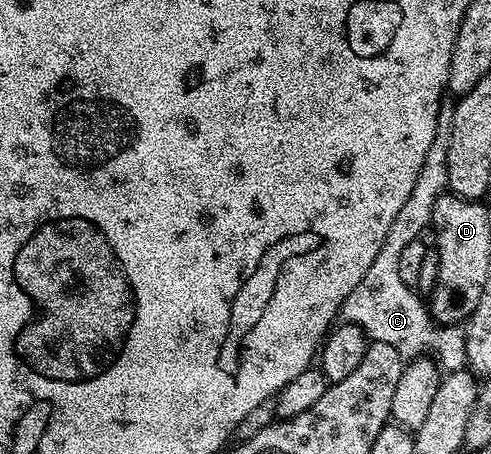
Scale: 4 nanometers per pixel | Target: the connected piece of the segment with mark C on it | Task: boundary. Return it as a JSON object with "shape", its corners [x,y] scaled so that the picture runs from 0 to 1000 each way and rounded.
{"shape":[[[906,207],[894,222],[890,291],[882,300],[874,335],[866,335],[866,361],[857,361],[857,379],[849,379],[841,423],[833,423],[817,467],[809,467],[800,482],[800,496],[792,500],[792,520],[784,520],[784,537],[776,537],[776,555],[768,555],[752,599],[743,599],[743,608],[735,608],[735,626],[727,626],[727,634],[719,634],[711,652],[703,652],[703,670],[695,685],[697,707],[739,720],[756,753],[800,758],[800,767],[809,767],[823,793],[862,782],[876,784],[910,819],[945,813],[951,795],[951,738],[941,716],[890,722],[874,689],[872,667],[864,659],[859,665],[841,632],[817,617],[817,546],[825,546],[825,537],[833,537],[843,524],[864,522],[862,504],[878,498],[886,445],[910,419],[914,315],[923,300],[927,227],[929,218],[914,207]]]}

